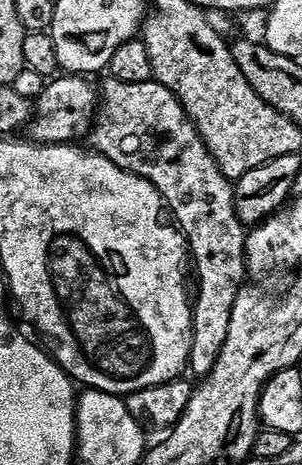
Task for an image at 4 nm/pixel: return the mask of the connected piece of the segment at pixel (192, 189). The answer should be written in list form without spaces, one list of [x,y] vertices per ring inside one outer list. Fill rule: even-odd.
[[[109,77],[103,78],[104,81],[100,83],[100,102],[97,104],[96,107],[96,114],[94,116],[94,122],[88,132],[88,140],[90,139],[89,146],[93,148],[95,151],[99,151],[100,154],[102,154],[104,157],[108,157],[108,161],[112,161],[116,165],[120,165],[120,169],[124,169],[125,171],[131,171],[132,174],[138,176],[139,179],[146,179],[148,180],[155,189],[161,193],[162,195],[162,201],[163,204],[168,208],[169,214],[170,211],[172,214],[174,214],[173,222],[176,224],[179,231],[182,232],[182,236],[186,238],[187,244],[188,244],[188,255],[189,258],[192,260],[192,271],[194,274],[194,271],[196,274],[198,274],[198,296],[193,296],[192,299],[192,310],[190,312],[190,320],[192,321],[192,337],[190,338],[190,361],[188,364],[188,371],[191,376],[194,377],[201,377],[206,375],[210,370],[212,369],[212,365],[216,361],[216,357],[220,353],[220,345],[224,345],[224,337],[228,337],[228,317],[232,317],[232,301],[236,301],[236,293],[239,291],[241,287],[244,285],[244,280],[242,278],[247,278],[248,272],[246,270],[246,237],[248,234],[247,228],[242,224],[240,221],[240,217],[236,213],[236,209],[234,208],[234,185],[231,180],[227,179],[226,174],[222,172],[220,168],[216,165],[216,161],[211,157],[210,150],[206,148],[204,145],[204,141],[200,137],[200,133],[197,129],[194,127],[193,121],[191,121],[190,118],[187,117],[186,111],[182,106],[180,105],[180,101],[175,97],[167,88],[163,85],[163,83],[159,83],[155,81],[154,79],[149,79],[148,81],[140,81],[139,83],[125,83],[124,81],[120,81],[119,79],[112,79]]]

